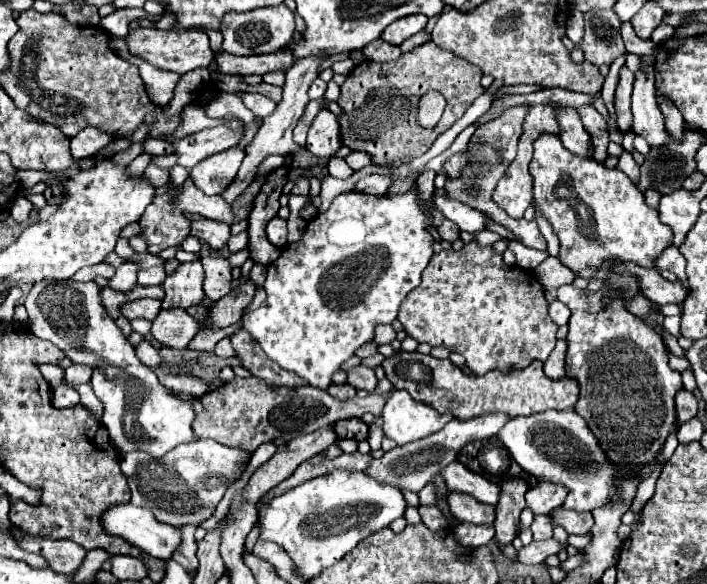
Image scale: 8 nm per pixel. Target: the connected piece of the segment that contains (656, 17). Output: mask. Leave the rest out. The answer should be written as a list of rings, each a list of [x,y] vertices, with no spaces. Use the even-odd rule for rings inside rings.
[[[647,1],[647,5],[643,5],[643,9],[631,19],[631,25],[639,37],[649,39],[653,29],[661,23],[663,15],[665,11],[659,7],[657,1]]]

